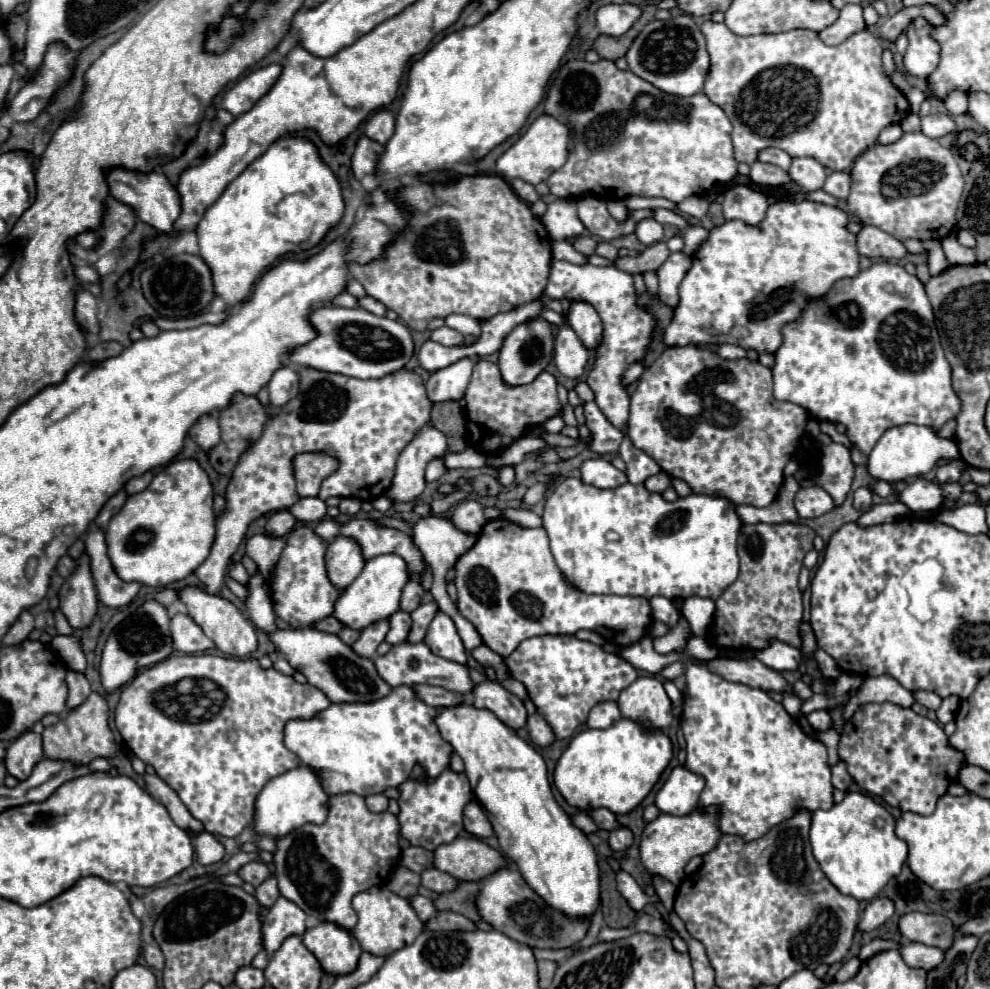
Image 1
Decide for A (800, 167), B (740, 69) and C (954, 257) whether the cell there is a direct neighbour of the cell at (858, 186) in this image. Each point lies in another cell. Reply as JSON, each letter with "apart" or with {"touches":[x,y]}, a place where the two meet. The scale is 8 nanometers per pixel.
{"A":"apart","B":{"touches":[861,153]},"C":{"touches":[947,235]}}

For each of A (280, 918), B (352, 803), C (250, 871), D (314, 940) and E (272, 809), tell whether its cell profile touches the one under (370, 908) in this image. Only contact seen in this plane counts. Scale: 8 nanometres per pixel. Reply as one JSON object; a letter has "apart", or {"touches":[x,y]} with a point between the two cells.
{"A":"apart","B":{"touches":[355,895]},"C":"apart","D":{"touches":[356,940]},"E":"apart"}

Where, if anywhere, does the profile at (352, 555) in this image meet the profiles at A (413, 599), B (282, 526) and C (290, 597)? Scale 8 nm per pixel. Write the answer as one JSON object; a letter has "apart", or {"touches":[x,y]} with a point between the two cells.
{"A":"apart","B":"apart","C":{"touches":[326,572]}}

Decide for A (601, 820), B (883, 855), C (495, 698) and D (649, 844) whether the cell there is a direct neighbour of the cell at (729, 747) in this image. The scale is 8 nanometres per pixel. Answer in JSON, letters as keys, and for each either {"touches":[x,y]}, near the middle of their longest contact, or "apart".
{"A":"apart","B":{"touches":[823,808]},"C":"apart","D":{"touches":[719,814]}}

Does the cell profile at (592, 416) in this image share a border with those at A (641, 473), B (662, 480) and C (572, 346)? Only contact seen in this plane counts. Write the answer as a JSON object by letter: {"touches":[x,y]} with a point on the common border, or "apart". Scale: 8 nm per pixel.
{"A":{"touches":[620,442]},"B":"apart","C":"apart"}

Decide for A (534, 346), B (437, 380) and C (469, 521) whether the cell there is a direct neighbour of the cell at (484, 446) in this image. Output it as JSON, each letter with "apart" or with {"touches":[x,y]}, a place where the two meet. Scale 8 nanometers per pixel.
{"A":{"touches":[516,384]},"B":{"touches":[469,379]},"C":"apart"}

